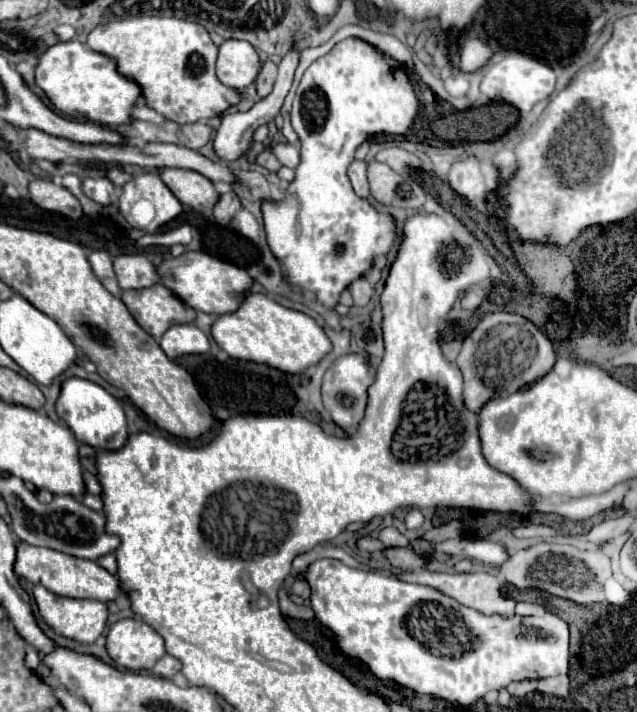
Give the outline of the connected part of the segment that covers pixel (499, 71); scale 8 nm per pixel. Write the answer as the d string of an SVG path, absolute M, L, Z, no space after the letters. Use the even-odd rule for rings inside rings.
M513 53L511 57L499 61L485 73L485 77L481 81L481 91L483 91L483 95L489 97L489 101L507 101L507 103L515 105L519 111L529 111L533 105L537 105L539 101L545 101L553 95L555 81L557 81L557 77L551 67L547 67L545 63L535 61L527 55Z

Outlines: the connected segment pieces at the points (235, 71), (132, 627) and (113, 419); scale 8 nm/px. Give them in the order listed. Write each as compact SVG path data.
M227 39L221 43L217 57L217 77L221 83L233 89L245 89L255 81L259 69L259 55L249 41Z
M121 619L107 633L107 653L119 669L151 671L165 655L163 637L141 619Z
M79 377L65 379L61 383L61 393L55 401L55 411L59 417L63 417L65 425L73 431L77 441L91 445L95 449L105 449L105 451L121 449L129 437L127 419L119 401L113 395L109 395L103 387L87 379L79 379Z

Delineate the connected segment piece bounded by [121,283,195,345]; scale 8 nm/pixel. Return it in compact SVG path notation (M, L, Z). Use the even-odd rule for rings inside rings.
M161 283L139 291L123 291L121 301L137 325L147 331L157 341L157 345L167 327L175 323L193 323L195 319L195 309L187 307Z

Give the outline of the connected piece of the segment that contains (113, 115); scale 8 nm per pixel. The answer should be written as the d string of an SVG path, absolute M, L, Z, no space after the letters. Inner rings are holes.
M79 41L57 43L49 47L37 65L37 85L45 91L49 101L63 115L75 119L89 119L99 125L127 125L131 123L131 111L143 97L139 83L123 77L117 71L115 59L87 49Z

